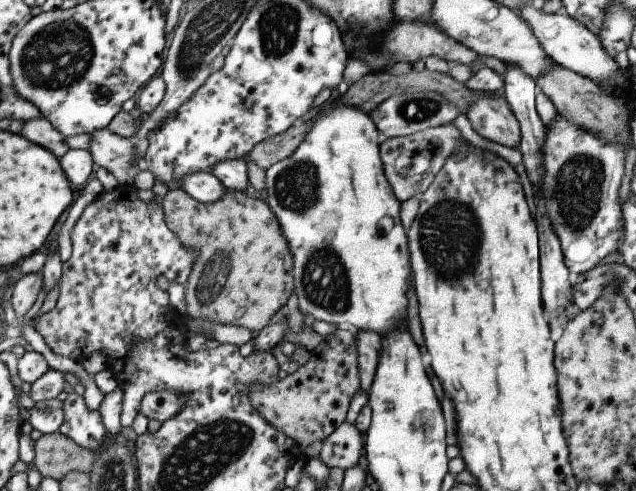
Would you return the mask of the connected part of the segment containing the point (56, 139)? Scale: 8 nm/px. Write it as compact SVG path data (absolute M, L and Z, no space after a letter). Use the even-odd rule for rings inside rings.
M37 118L24 122L20 135L29 142L47 148L58 159L63 158L70 149L65 141L66 138L47 119Z

